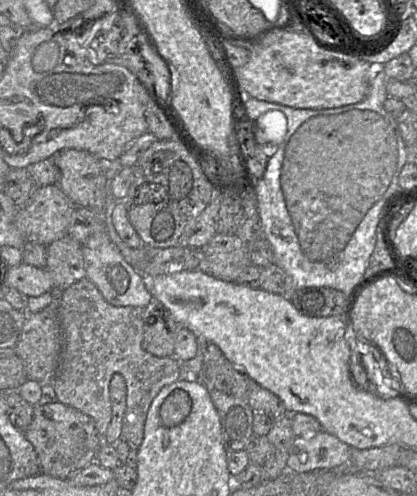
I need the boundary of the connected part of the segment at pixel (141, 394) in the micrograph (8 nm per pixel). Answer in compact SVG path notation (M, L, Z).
M87 277L62 291L56 291L56 309L61 328L61 352L54 376L47 382L51 382L58 401L91 417L100 437L104 438L112 417L110 382L115 374L120 374L127 387L121 439L132 447L139 448L143 441L145 421L153 399L164 386L183 377L182 364L174 356L156 357L143 348L143 308L110 304Z

